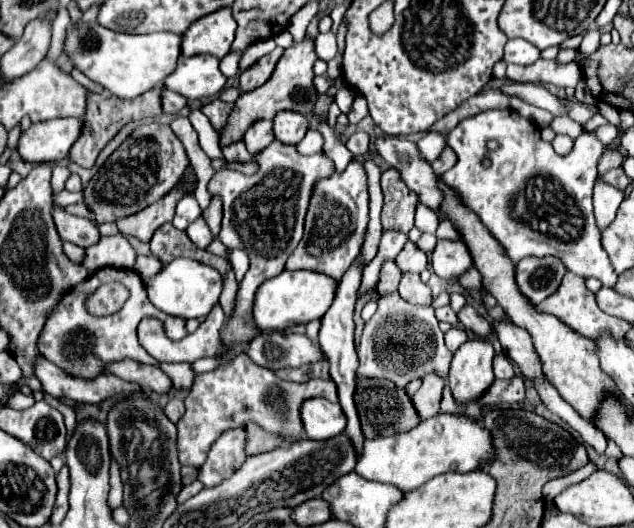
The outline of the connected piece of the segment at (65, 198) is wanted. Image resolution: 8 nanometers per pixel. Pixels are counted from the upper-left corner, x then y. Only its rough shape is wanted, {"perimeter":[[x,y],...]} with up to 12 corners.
{"perimeter":[[64,189],[53,195],[53,202],[63,207],[81,203],[83,191]]}

